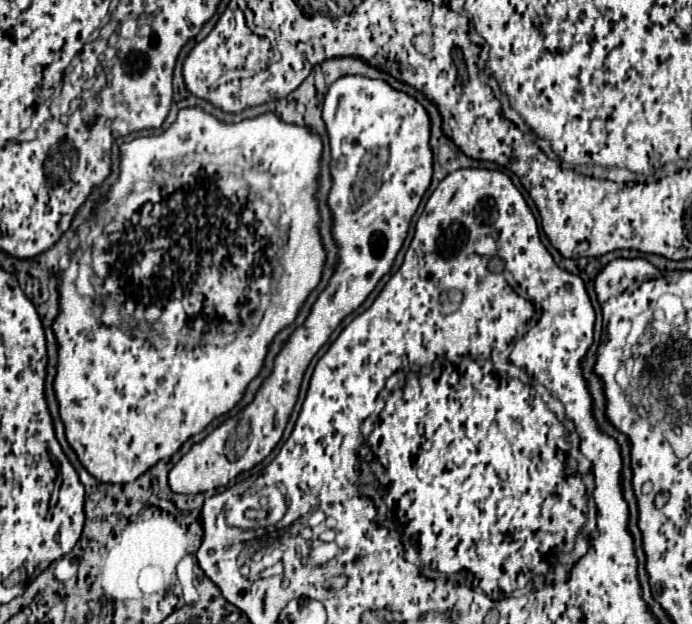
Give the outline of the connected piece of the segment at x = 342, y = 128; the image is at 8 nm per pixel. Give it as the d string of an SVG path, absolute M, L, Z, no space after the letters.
M341 76L335 80L323 104L323 120L327 124L329 140L331 140L331 170L333 170L333 188L329 194L329 204L333 210L333 236L339 244L339 266L329 280L329 286L319 294L317 302L311 308L309 318L303 326L299 326L293 336L283 346L281 354L275 358L273 374L263 382L255 400L245 406L237 416L237 426L233 434L233 418L223 422L213 434L209 434L201 444L195 444L169 472L169 486L177 494L199 494L199 492L215 492L217 488L225 488L235 476L255 468L261 460L265 460L271 450L283 438L285 426L293 412L293 406L299 398L299 386L303 374L319 352L319 348L329 340L331 332L341 324L345 316L355 312L365 298L373 292L377 282L391 270L411 224L415 210L423 194L427 192L433 176L433 150L431 150L431 118L427 110L407 92L399 92L389 86L385 80L373 80L365 76Z

